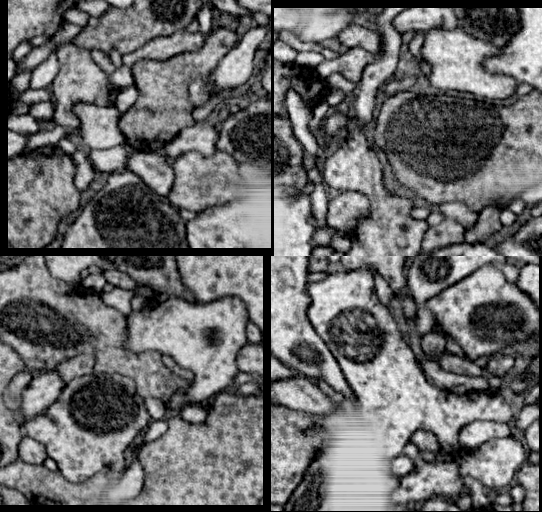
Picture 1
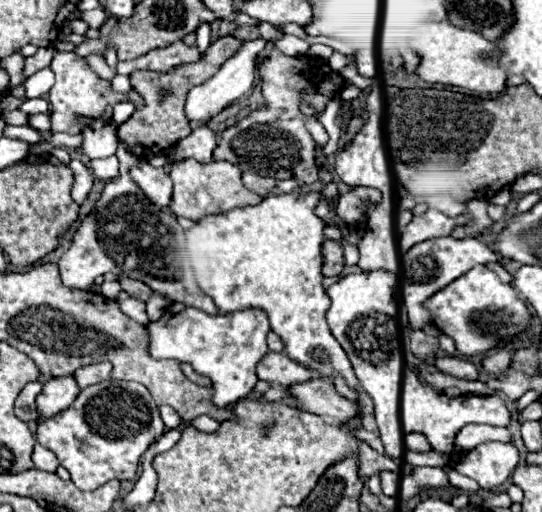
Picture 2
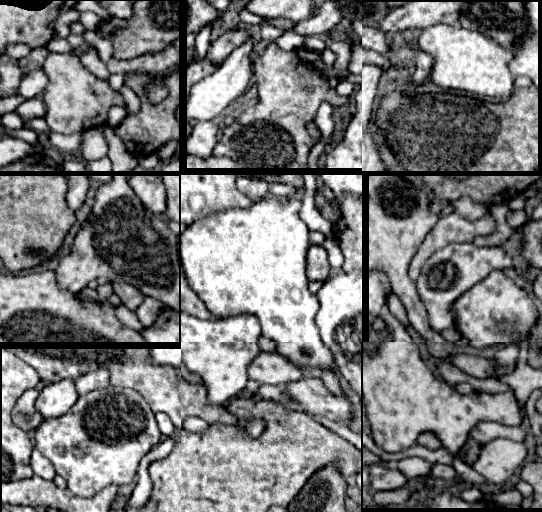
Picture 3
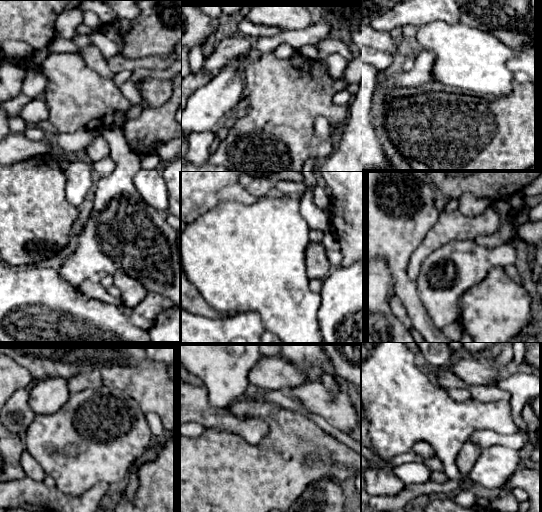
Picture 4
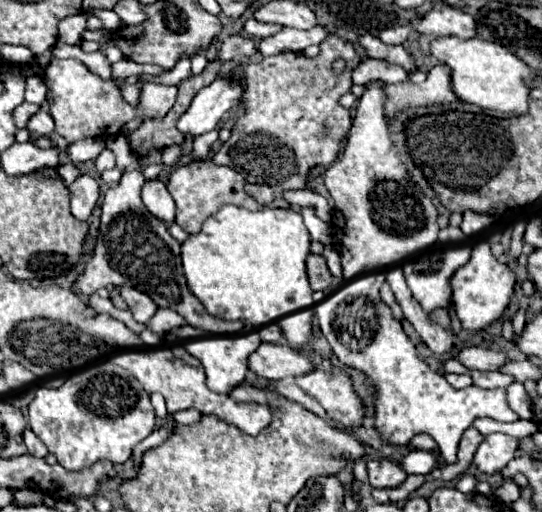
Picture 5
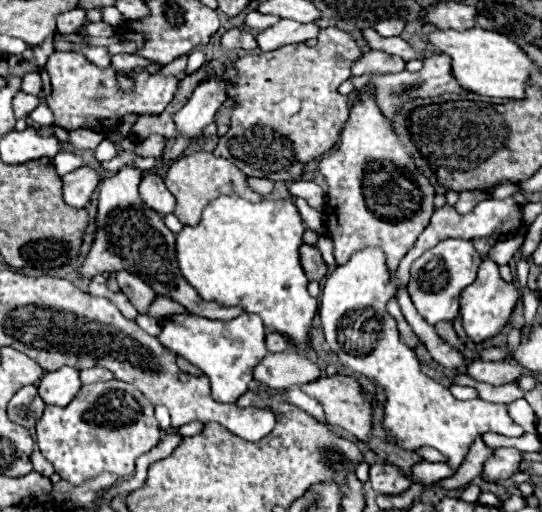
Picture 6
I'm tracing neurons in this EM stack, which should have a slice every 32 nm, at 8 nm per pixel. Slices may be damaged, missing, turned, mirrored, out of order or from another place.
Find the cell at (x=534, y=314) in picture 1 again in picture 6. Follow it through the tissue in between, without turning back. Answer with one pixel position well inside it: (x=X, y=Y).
(x=486, y=307)

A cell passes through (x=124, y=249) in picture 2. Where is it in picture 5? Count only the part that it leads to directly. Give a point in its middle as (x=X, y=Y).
(x=131, y=249)

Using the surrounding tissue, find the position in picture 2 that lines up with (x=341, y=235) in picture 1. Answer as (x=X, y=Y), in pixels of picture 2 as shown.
(x=355, y=229)

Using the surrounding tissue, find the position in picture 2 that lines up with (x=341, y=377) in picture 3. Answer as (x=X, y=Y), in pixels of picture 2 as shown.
(x=354, y=378)

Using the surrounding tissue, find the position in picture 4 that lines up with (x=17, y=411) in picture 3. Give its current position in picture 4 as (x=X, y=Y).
(x=7, y=411)

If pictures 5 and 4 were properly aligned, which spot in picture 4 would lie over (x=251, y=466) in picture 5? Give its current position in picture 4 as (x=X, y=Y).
(x=251, y=475)

